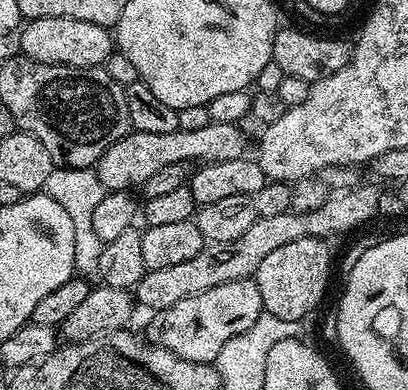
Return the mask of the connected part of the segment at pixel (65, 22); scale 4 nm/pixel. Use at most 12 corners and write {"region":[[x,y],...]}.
{"region":[[44,16],[20,29],[36,64],[100,68],[115,36],[83,18]]}

